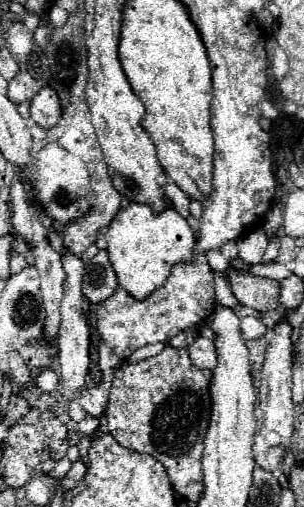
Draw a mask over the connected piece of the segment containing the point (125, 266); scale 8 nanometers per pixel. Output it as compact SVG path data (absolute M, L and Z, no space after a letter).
M131 203L107 225L105 237L109 261L117 275L119 287L135 299L145 299L161 287L177 263L191 263L195 259L193 247L197 247L197 243L193 231L187 219L173 209L153 213L153 209L145 203Z

